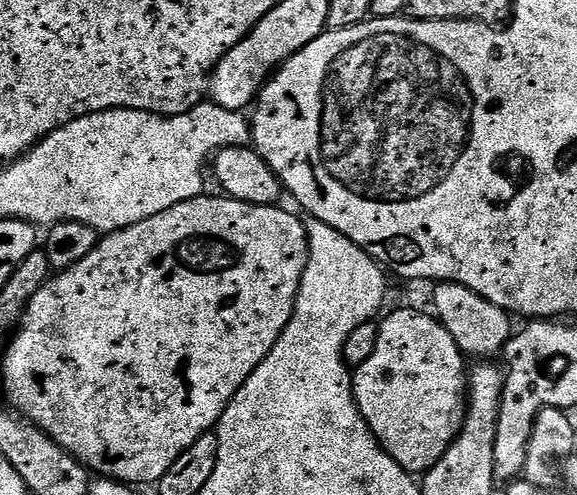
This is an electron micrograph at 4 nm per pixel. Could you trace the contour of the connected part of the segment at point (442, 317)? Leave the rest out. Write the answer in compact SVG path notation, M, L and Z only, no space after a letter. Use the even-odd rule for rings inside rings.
M446 281L435 286L436 294L432 301L436 304L434 316L441 325L450 331L454 343L458 343L461 353L472 359L492 359L503 350L504 344L512 338L513 318L494 303L490 303L482 295L470 291L457 281Z

